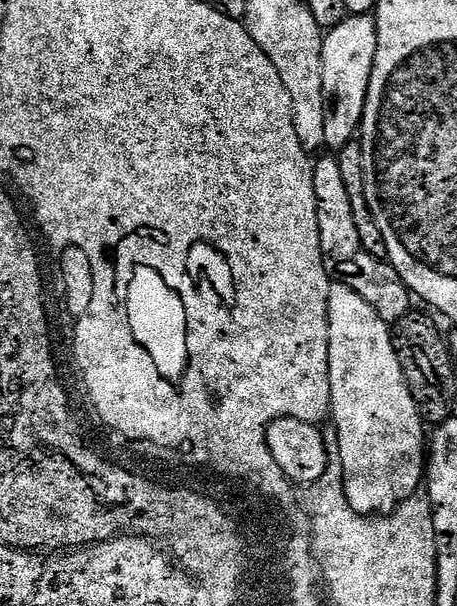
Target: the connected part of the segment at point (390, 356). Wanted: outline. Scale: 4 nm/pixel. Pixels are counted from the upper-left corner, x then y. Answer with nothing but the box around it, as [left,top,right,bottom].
[328,282,428,515]

